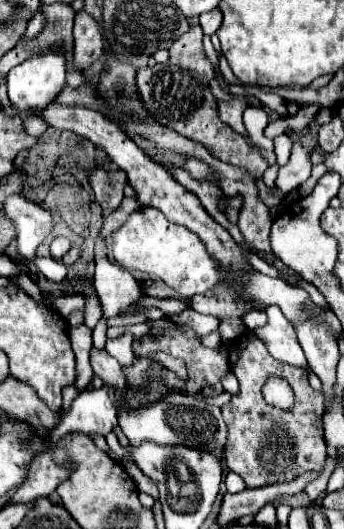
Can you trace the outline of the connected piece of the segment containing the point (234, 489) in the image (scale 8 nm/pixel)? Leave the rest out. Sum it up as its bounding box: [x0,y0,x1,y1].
[225,473,247,493]

